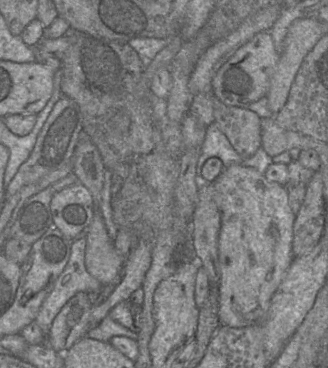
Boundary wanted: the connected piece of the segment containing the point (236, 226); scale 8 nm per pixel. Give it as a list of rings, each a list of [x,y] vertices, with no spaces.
[[[233,165],[225,169],[213,183],[213,199],[221,214],[219,235],[221,276],[218,284],[220,326],[241,328],[262,324],[266,320],[273,296],[294,259],[293,226],[296,214],[290,207],[288,190],[276,182],[267,180],[253,168]]]

